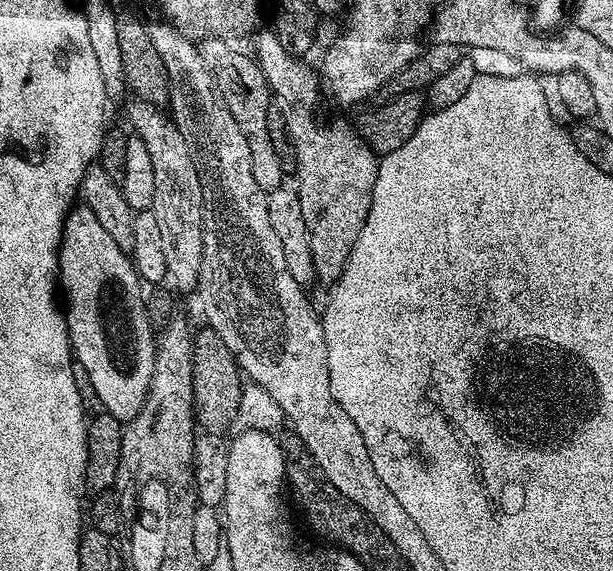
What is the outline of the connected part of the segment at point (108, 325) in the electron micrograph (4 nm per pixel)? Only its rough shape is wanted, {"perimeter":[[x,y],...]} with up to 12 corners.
{"perimeter":[[73,208],[58,285],[68,340],[121,423],[157,338],[133,258]]}

